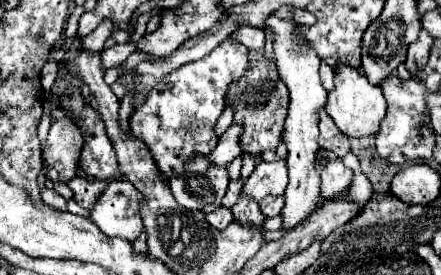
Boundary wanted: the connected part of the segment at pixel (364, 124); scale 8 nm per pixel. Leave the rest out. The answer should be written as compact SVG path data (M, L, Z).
M338 64L334 68L334 88L328 92L326 112L346 136L362 138L376 134L380 130L380 122L386 116L386 100L382 96L382 90L370 84L366 76L362 76L356 68Z

